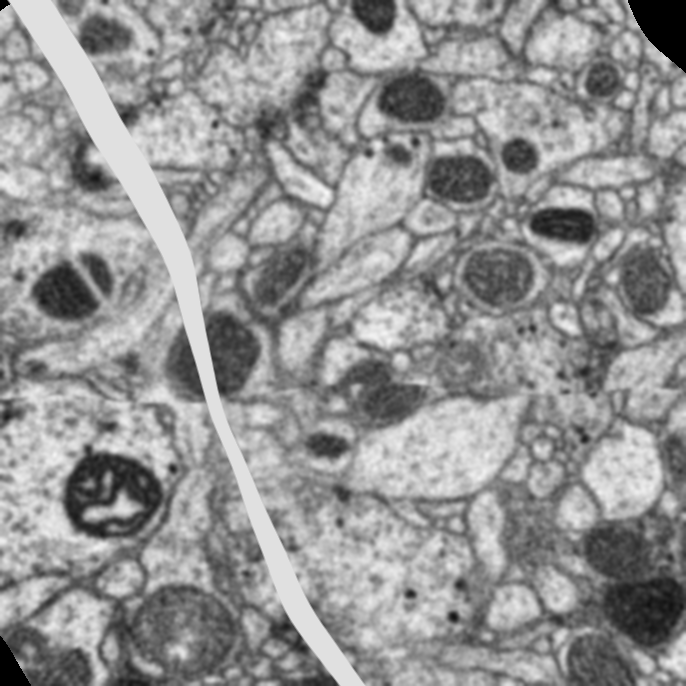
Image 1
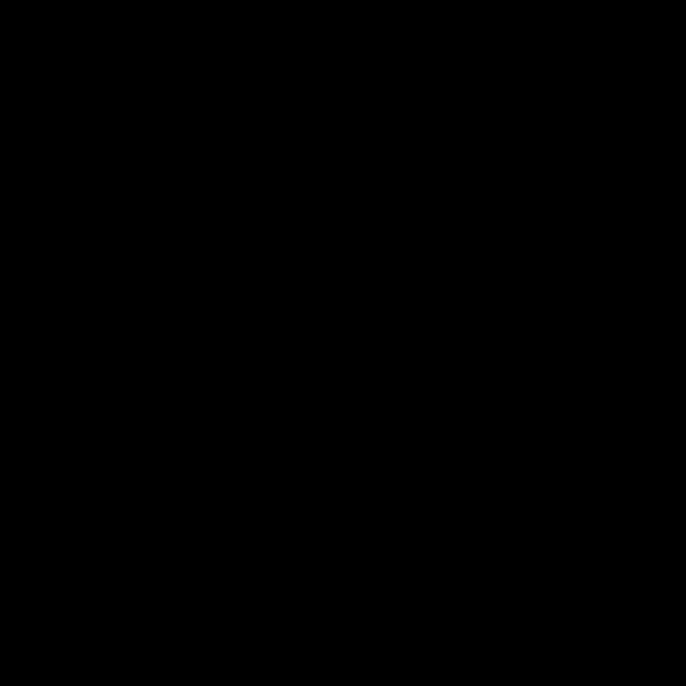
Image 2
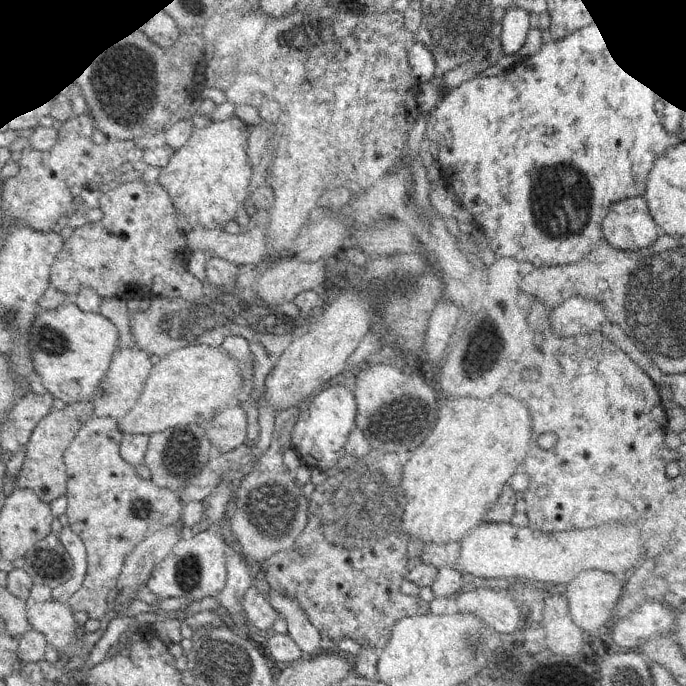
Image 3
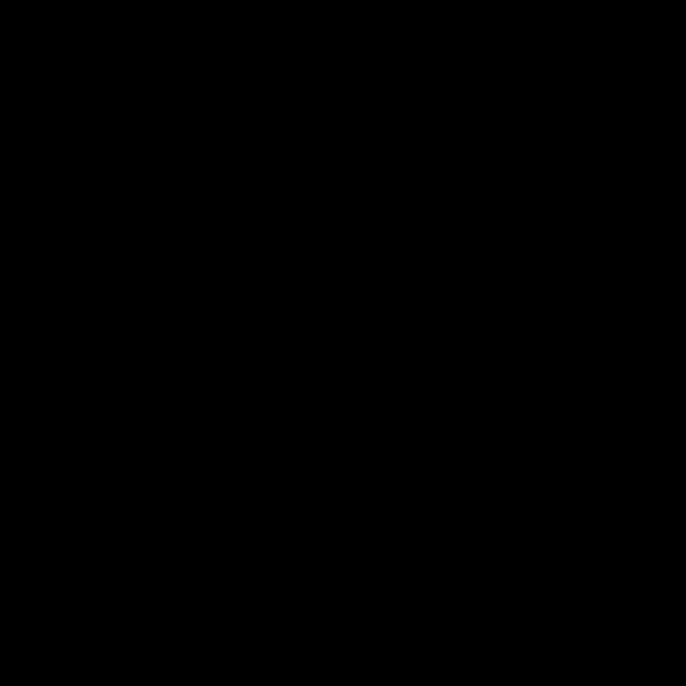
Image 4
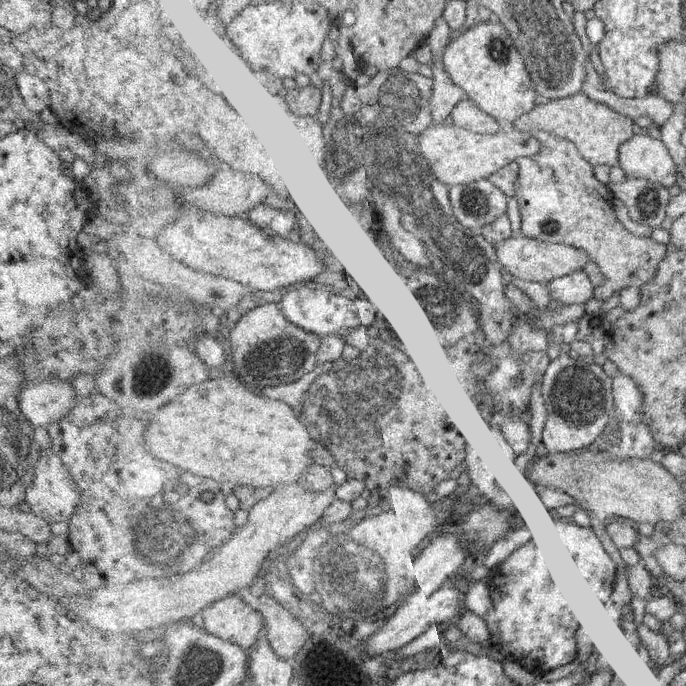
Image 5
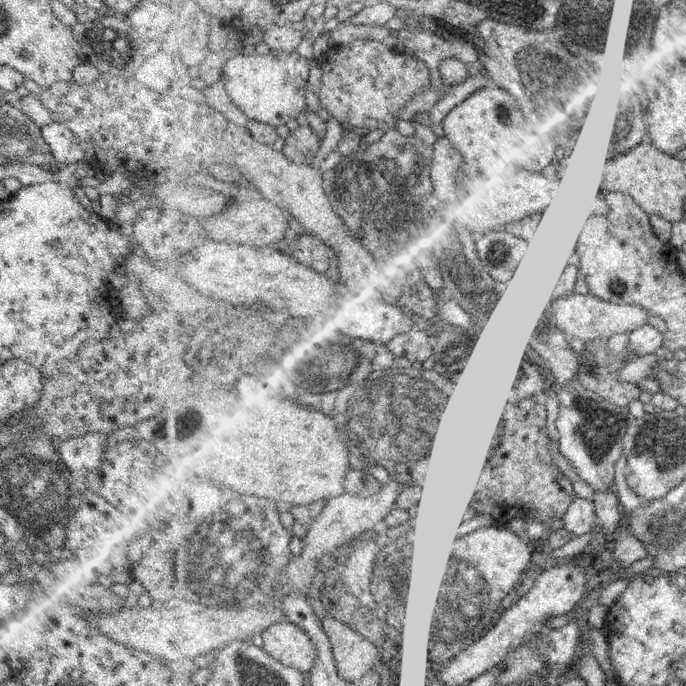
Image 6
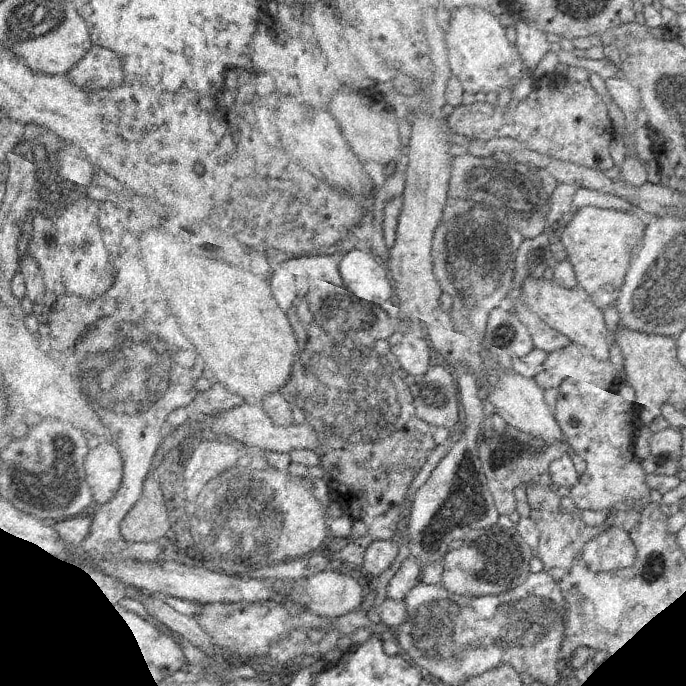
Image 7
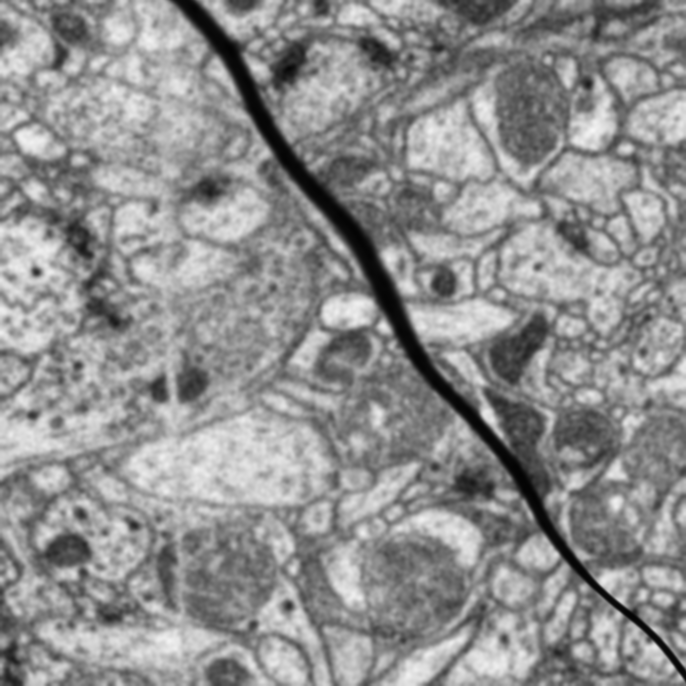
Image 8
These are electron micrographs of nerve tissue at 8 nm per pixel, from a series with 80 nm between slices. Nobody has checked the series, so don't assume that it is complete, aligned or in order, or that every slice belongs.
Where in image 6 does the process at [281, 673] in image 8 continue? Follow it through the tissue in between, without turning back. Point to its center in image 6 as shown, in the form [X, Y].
[286, 642]

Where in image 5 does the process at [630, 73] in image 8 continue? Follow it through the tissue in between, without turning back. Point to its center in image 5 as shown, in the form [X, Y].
[679, 70]

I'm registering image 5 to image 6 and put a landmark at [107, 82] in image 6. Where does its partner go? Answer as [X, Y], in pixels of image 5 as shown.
[79, 30]

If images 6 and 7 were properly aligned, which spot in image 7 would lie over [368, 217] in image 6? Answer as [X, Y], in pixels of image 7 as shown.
[461, 216]

